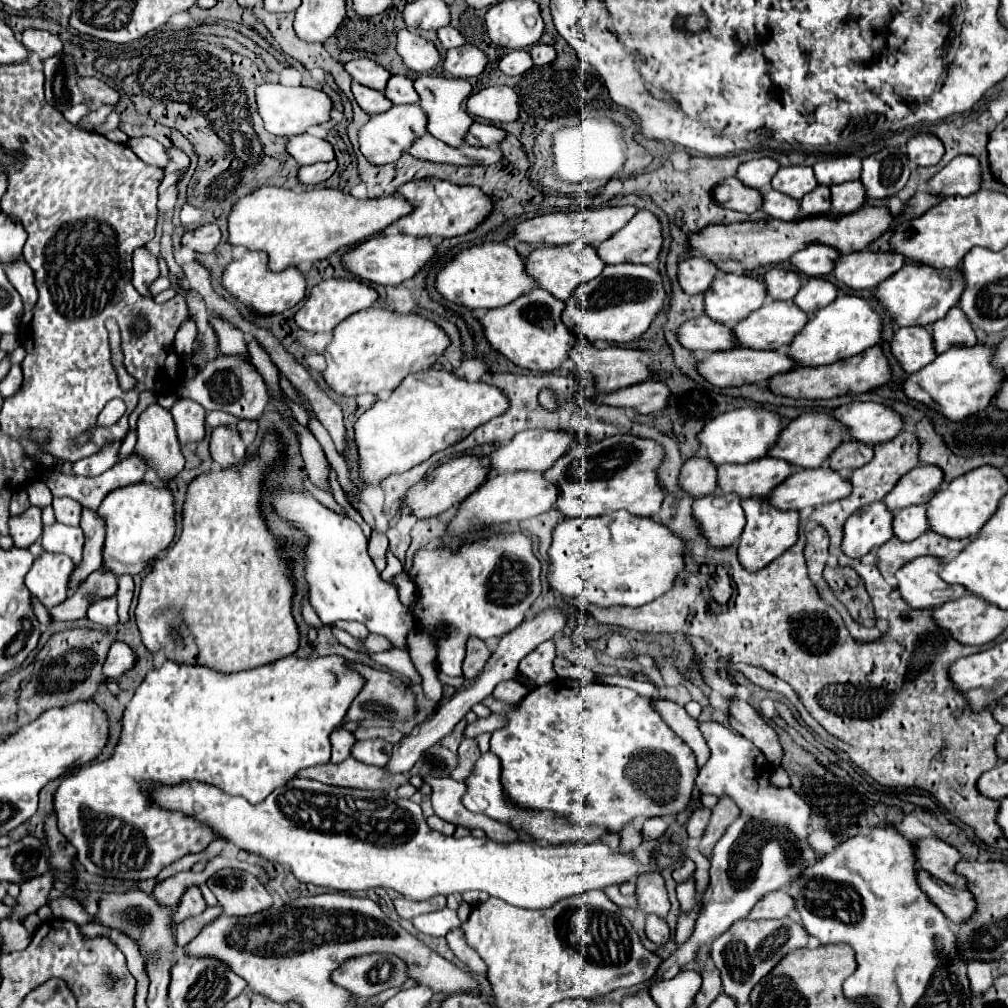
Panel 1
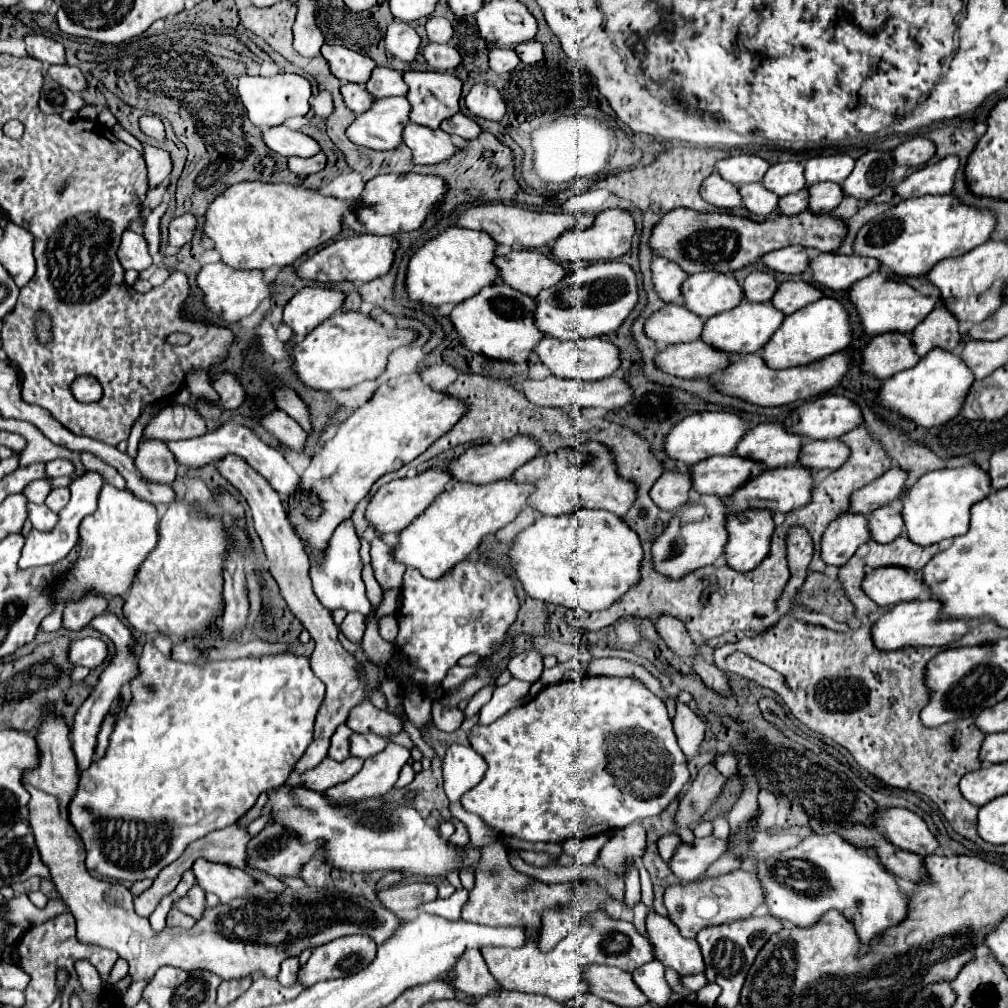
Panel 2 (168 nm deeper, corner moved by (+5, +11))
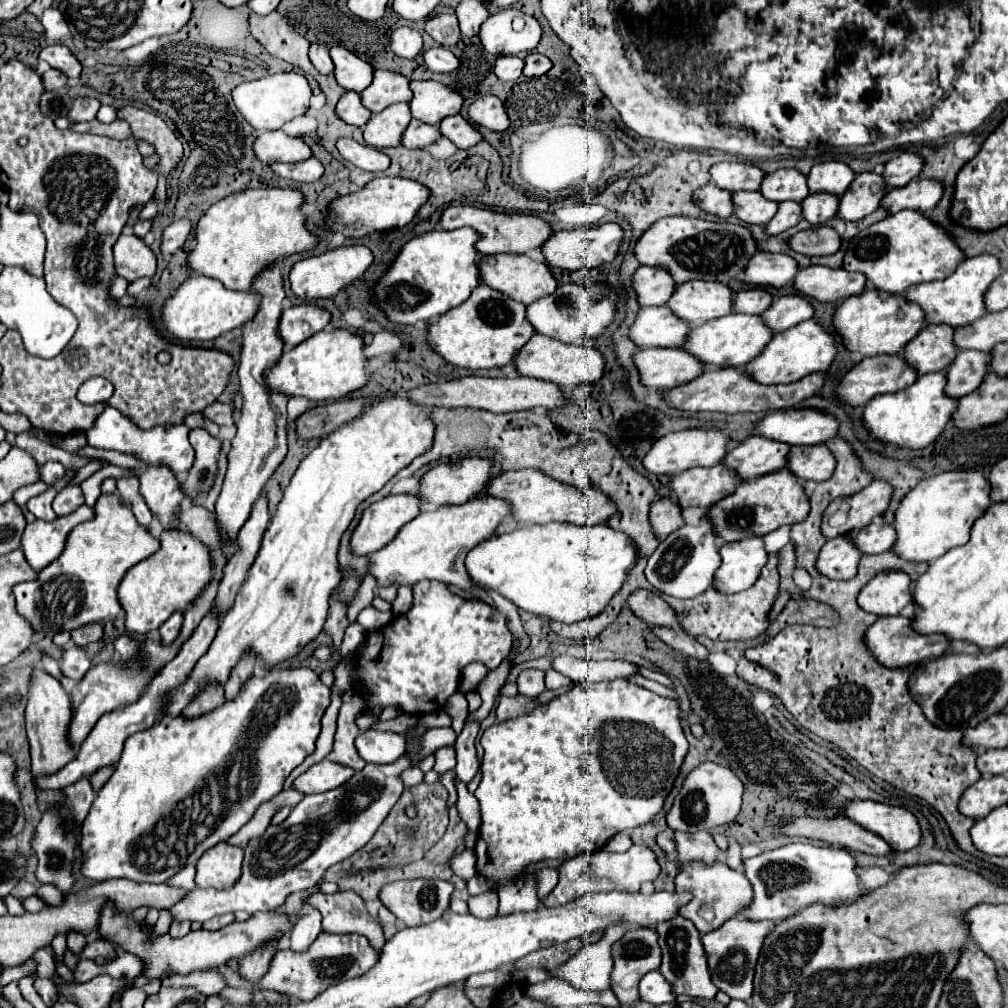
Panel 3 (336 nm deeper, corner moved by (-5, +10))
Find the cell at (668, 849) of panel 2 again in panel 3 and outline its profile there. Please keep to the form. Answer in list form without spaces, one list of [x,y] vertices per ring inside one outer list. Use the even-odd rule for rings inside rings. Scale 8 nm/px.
[[[668,827],[666,830],[659,833],[656,837],[656,842],[666,854],[670,855],[670,857],[674,857],[674,855],[676,855],[674,831],[671,828]]]

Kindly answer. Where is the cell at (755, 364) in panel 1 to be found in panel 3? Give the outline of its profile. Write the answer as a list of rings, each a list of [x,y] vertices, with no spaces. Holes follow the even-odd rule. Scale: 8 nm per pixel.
[[[642,349],[634,355],[642,383],[652,389],[680,387],[706,371],[706,365],[686,349]]]

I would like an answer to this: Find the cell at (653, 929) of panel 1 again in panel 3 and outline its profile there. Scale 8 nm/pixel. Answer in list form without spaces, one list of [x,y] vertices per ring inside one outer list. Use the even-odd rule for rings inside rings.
[[[676,915],[674,919],[658,923],[656,931],[660,935],[660,947],[662,947],[660,973],[666,977],[668,983],[674,985],[674,993],[676,995],[684,993],[684,995],[702,997],[702,999],[714,999],[718,989],[710,979],[706,951],[702,947],[702,939],[700,939],[700,933],[694,927],[694,923],[684,919],[684,917],[680,917],[680,915]]]

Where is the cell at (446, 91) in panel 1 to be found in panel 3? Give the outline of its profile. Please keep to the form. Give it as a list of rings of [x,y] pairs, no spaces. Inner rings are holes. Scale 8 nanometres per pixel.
[[[412,81],[410,89],[414,93],[410,101],[412,117],[428,123],[428,125],[440,125],[440,121],[448,115],[458,115],[464,103],[464,97],[438,81]],[[418,115],[432,115],[432,117],[418,117]]]

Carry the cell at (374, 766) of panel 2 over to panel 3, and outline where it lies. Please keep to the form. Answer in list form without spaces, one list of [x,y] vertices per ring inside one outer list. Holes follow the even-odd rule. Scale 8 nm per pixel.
[[[406,755],[386,765],[368,763],[342,787],[320,795],[306,795],[284,823],[270,825],[260,839],[252,839],[248,843],[244,851],[242,879],[234,887],[228,887],[226,891],[190,891],[172,907],[174,921],[186,919],[202,923],[222,913],[246,911],[252,915],[256,911],[270,911],[278,909],[290,893],[314,887],[328,867],[344,861],[370,841],[404,791],[404,783],[400,779],[402,771],[414,765],[416,763]]]

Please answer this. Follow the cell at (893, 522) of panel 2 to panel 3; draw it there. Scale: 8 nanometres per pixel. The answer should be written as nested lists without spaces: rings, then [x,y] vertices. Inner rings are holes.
[[[886,521],[870,523],[868,527],[860,529],[854,539],[858,541],[858,549],[862,553],[874,555],[874,553],[884,553],[886,549],[892,549],[896,541],[896,531],[894,531],[894,525]]]

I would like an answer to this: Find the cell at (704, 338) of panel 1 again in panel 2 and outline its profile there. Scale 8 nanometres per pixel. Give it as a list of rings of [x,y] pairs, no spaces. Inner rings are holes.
[[[668,304],[656,310],[644,324],[644,334],[654,340],[656,344],[668,346],[678,342],[692,342],[698,340],[702,334],[704,320],[690,314],[684,306]]]

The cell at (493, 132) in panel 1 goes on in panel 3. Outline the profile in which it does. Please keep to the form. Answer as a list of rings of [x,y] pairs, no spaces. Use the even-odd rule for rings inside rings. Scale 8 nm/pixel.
[[[462,115],[446,117],[440,123],[440,133],[444,137],[448,137],[458,149],[470,149],[482,141],[482,133],[470,121],[466,121]]]

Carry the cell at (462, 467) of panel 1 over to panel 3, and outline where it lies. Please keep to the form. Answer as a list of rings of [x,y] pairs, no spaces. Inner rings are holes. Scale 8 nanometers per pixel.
[[[412,493],[388,495],[376,503],[372,503],[354,535],[352,535],[352,549],[356,555],[368,555],[382,549],[398,531],[422,511],[422,499]]]

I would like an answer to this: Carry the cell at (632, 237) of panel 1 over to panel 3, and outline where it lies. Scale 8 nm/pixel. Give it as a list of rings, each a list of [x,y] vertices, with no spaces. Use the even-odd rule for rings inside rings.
[[[604,223],[598,227],[582,227],[582,229],[572,229],[572,231],[558,231],[554,233],[546,245],[542,247],[546,263],[560,267],[560,269],[596,269],[604,263],[610,263],[616,259],[620,251],[620,243],[624,237],[624,229],[618,223]]]

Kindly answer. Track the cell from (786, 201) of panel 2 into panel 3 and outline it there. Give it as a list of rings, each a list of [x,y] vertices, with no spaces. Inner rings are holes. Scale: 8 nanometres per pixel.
[[[786,201],[786,203],[780,203],[778,213],[776,213],[774,219],[766,225],[766,229],[768,229],[768,233],[778,235],[778,233],[782,233],[784,229],[794,227],[800,219],[802,219],[802,203],[790,203],[790,201]]]

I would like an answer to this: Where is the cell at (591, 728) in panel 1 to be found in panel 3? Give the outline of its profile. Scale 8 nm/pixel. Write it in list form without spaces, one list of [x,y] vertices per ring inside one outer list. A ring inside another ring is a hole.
[[[614,679],[608,683],[578,683],[572,691],[554,697],[550,703],[536,707],[532,713],[522,715],[520,719],[508,719],[504,723],[496,723],[496,725],[488,727],[484,731],[480,743],[484,747],[482,781],[480,781],[474,797],[480,803],[482,825],[478,831],[478,843],[476,843],[474,851],[478,857],[478,873],[490,875],[492,879],[502,879],[502,885],[512,881],[518,873],[522,873],[528,863],[536,863],[536,861],[544,861],[544,859],[560,859],[560,857],[572,859],[576,855],[598,851],[616,833],[636,829],[636,827],[652,821],[662,811],[664,801],[666,801],[668,793],[672,791],[674,781],[684,763],[684,757],[688,753],[688,741],[680,727],[678,703],[672,699],[664,699],[626,679]]]

